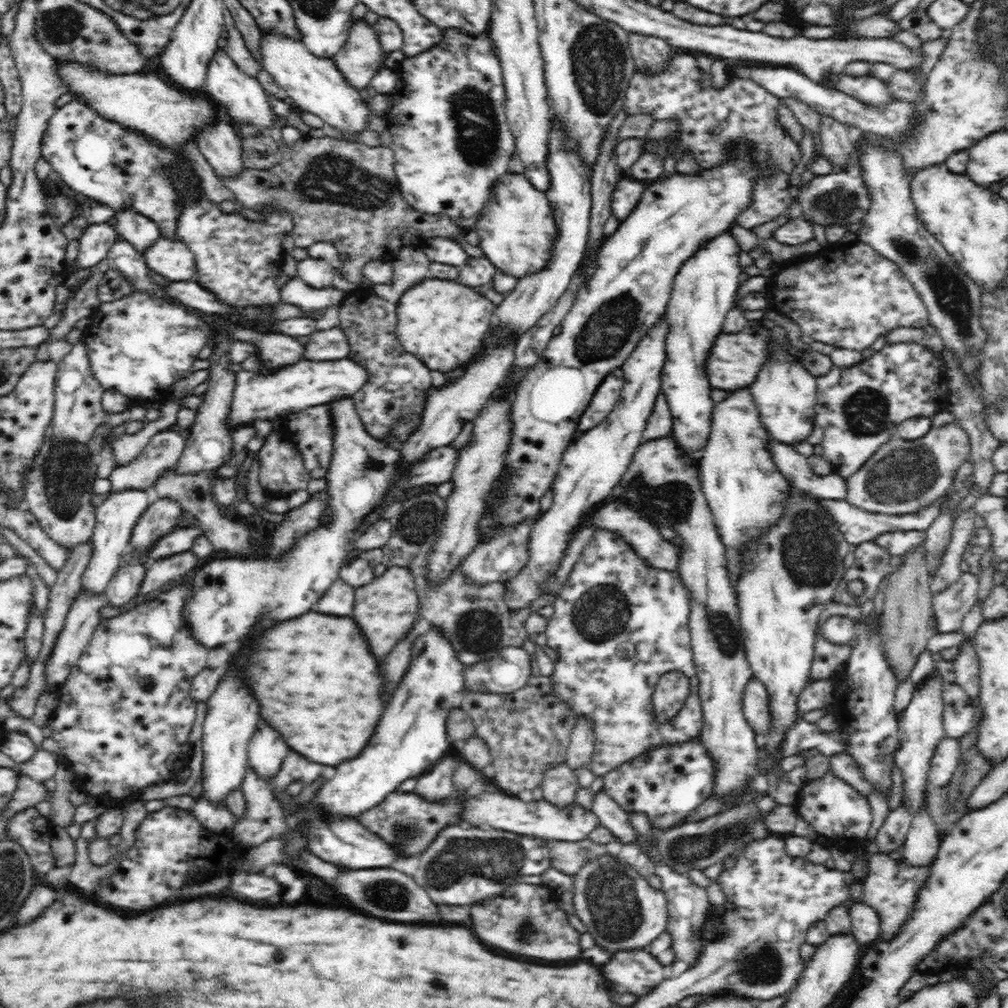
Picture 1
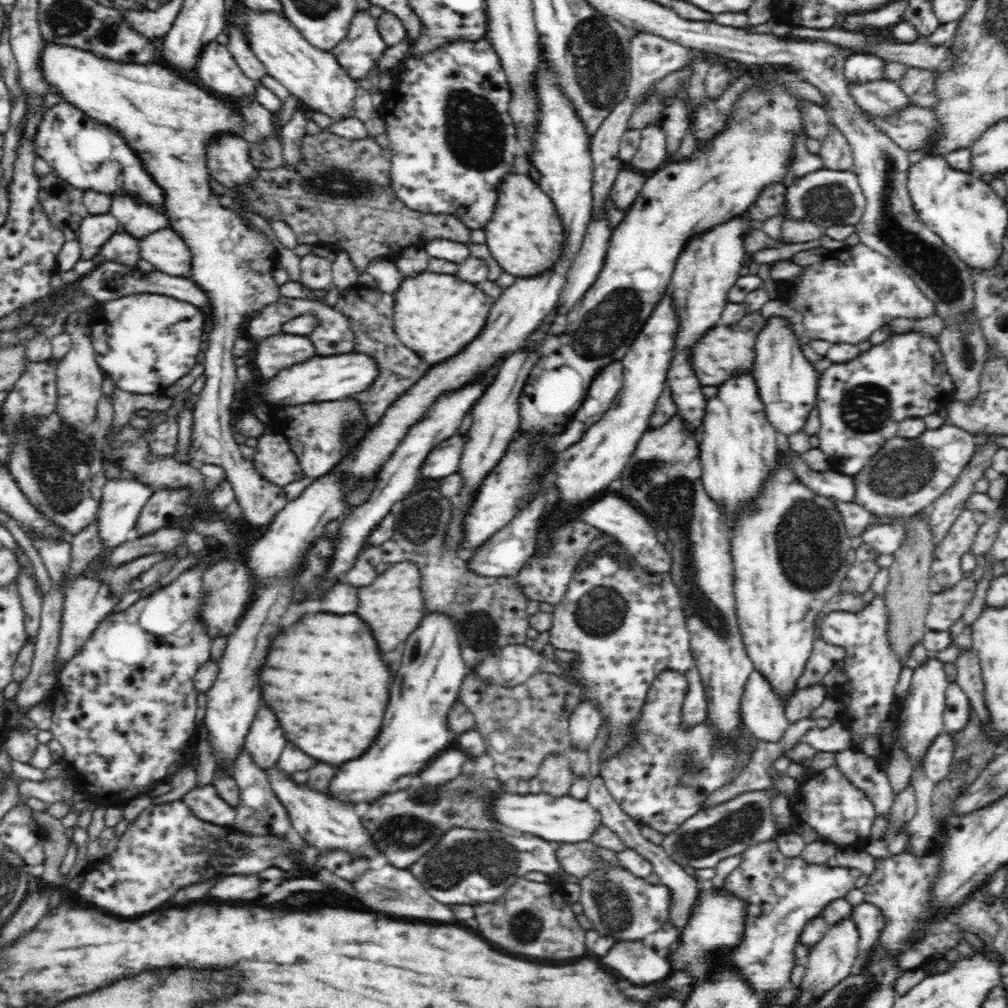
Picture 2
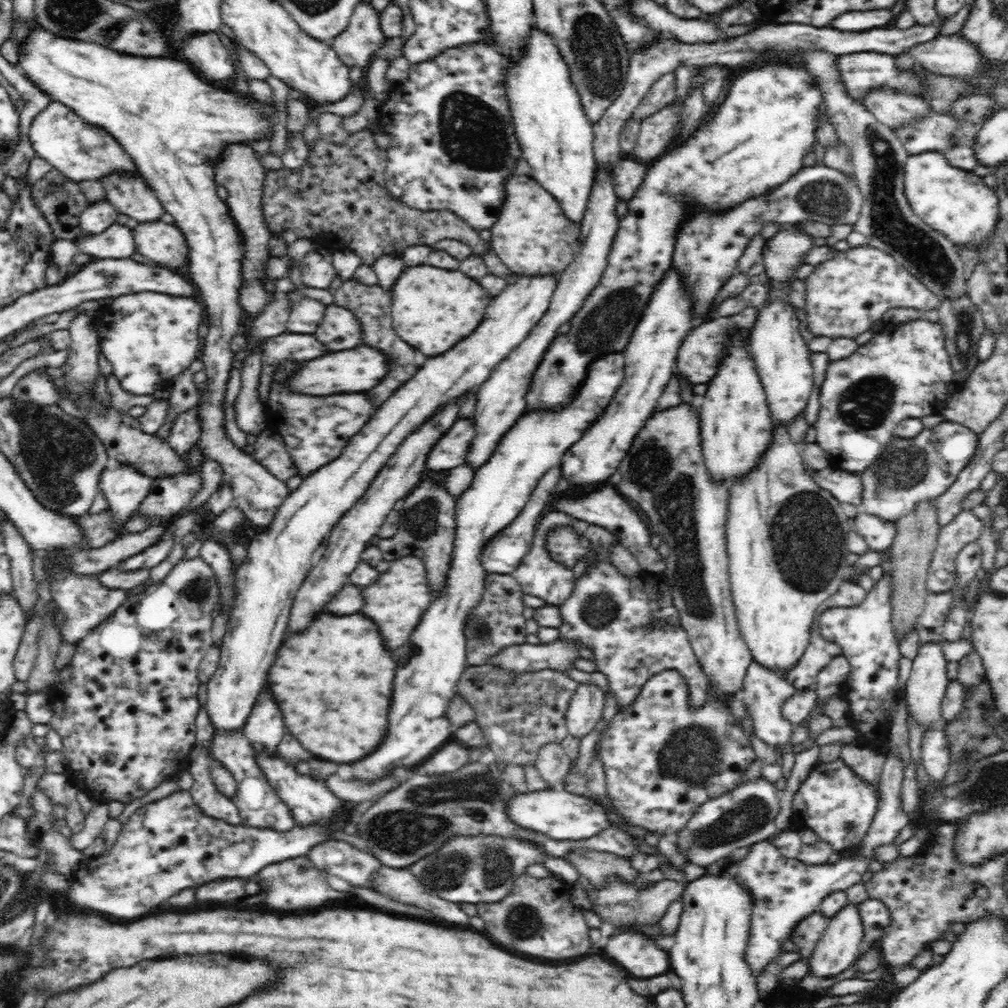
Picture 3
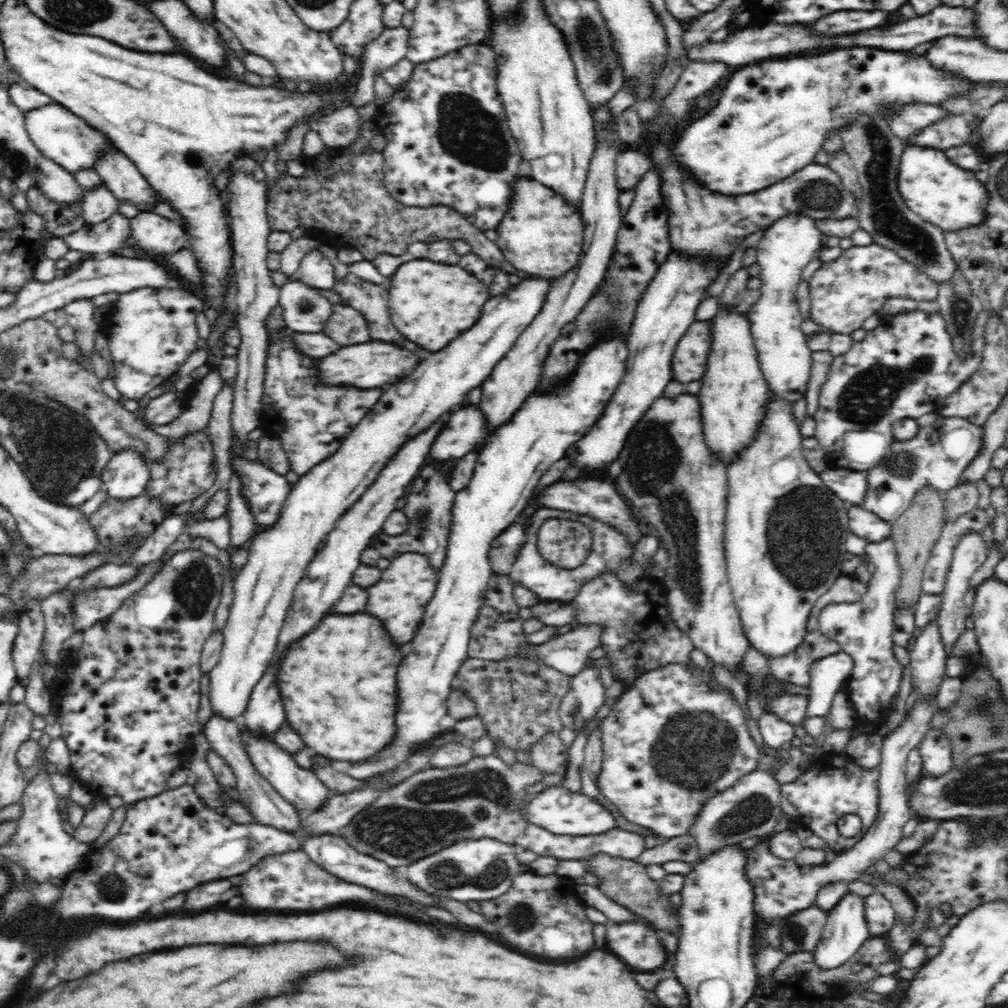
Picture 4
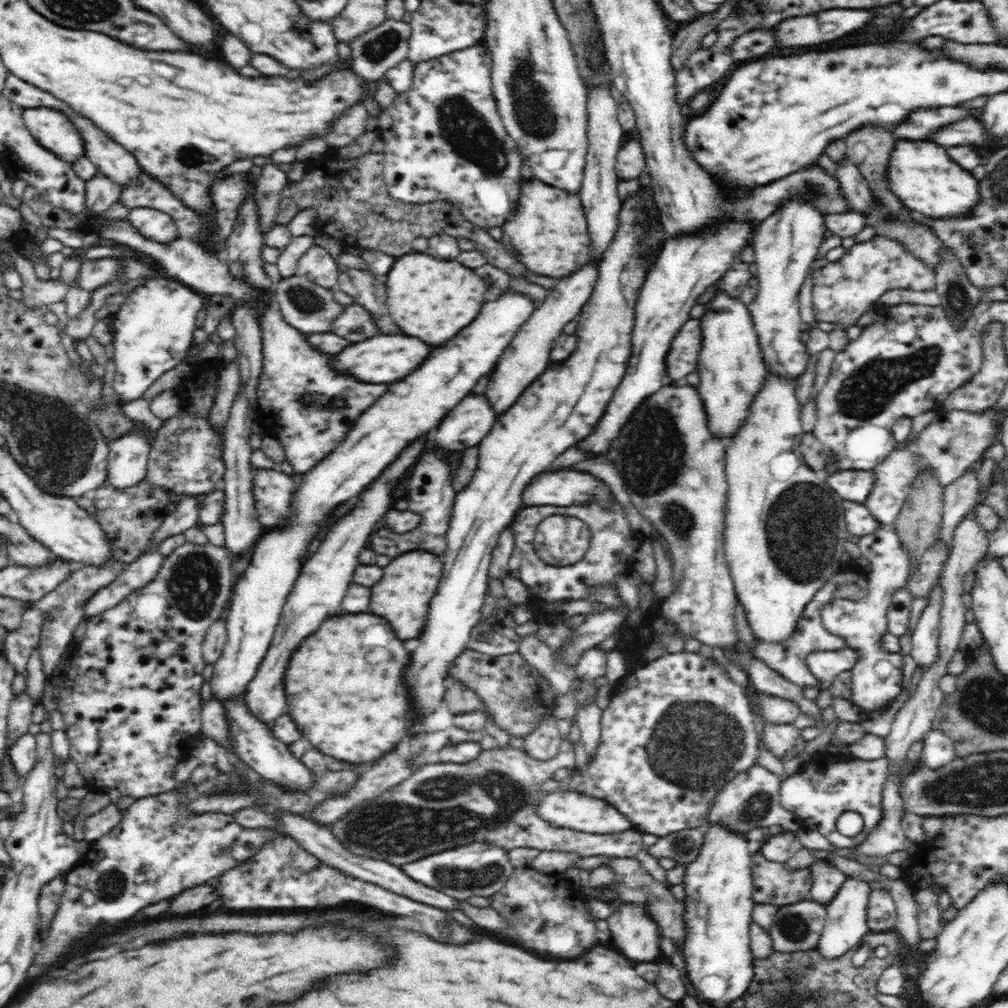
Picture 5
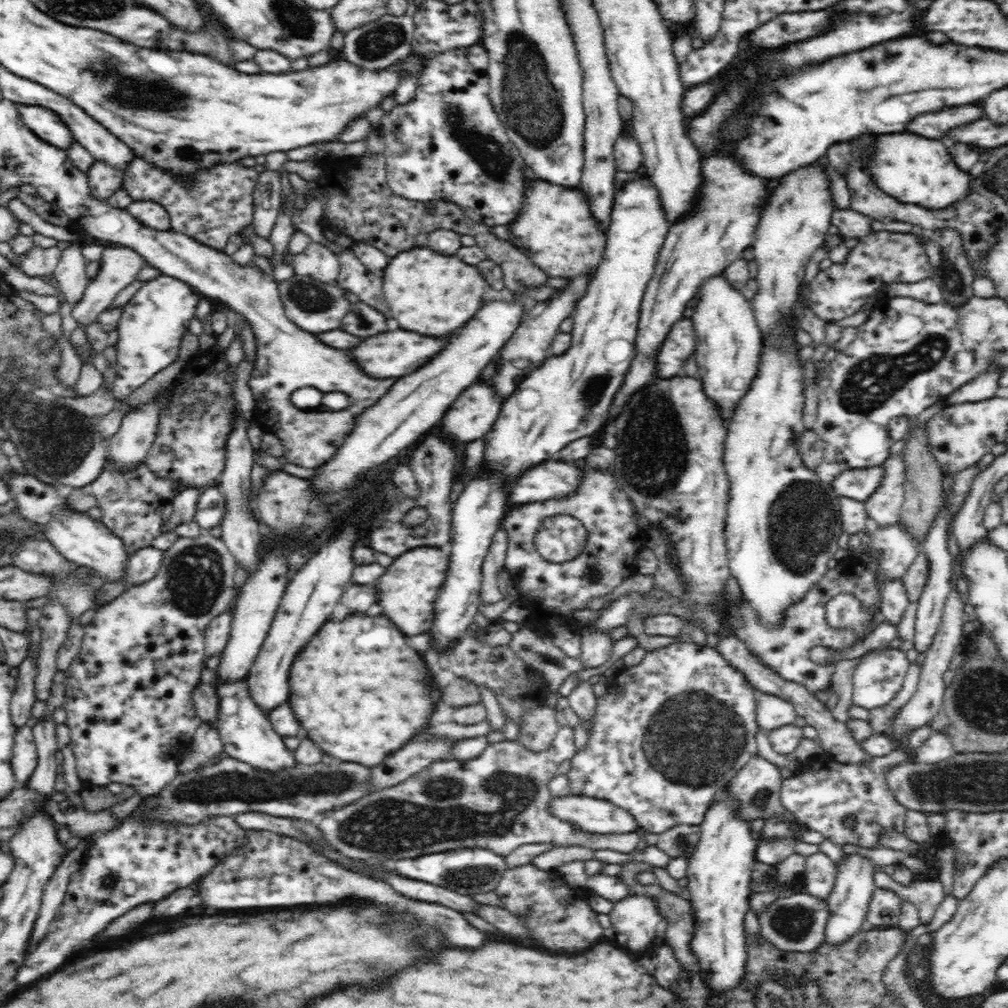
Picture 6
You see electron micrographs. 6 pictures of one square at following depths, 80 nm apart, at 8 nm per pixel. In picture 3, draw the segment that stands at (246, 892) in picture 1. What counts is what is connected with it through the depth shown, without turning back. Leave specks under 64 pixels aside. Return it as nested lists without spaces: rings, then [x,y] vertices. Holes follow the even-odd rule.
[[[238,877],[210,881],[195,889],[198,902],[230,902],[246,898],[248,880]]]

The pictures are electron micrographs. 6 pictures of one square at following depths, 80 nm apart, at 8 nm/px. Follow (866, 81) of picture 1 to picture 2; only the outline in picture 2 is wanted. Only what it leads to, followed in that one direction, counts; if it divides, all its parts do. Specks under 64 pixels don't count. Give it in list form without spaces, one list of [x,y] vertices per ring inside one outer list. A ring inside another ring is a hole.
[[[874,80],[868,84],[850,84],[850,95],[868,116],[890,118],[900,116],[900,109],[914,106],[898,84],[889,80]]]

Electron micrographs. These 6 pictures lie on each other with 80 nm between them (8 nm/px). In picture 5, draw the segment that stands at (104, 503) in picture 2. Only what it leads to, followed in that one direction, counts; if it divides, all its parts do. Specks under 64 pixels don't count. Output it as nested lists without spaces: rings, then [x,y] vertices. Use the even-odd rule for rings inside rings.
[[[135,420],[134,423],[136,426],[128,434],[116,440],[107,440],[109,457],[106,482],[114,488],[135,486],[147,475],[152,438],[147,436],[150,431],[147,426]]]

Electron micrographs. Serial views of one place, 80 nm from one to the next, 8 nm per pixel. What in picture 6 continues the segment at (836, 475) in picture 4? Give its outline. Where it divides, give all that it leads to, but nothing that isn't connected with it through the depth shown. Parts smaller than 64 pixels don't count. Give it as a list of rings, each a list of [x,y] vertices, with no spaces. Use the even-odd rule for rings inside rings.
[[[883,463],[841,472],[830,482],[838,497],[846,496],[864,502],[880,486],[884,476]]]

